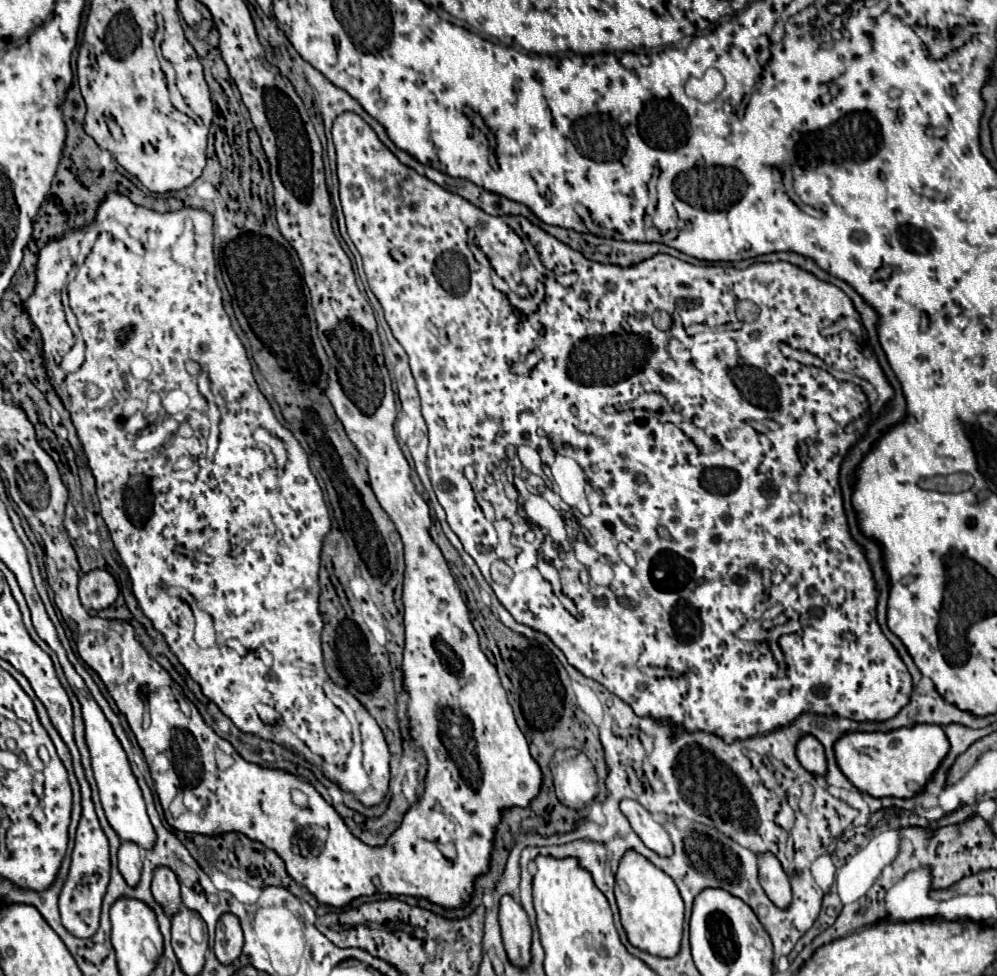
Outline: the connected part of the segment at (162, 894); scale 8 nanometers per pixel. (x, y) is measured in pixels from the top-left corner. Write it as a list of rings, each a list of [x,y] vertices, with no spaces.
[[[160,867],[154,871],[154,879],[152,879],[152,895],[156,899],[156,903],[160,903],[160,907],[164,909],[164,913],[168,917],[176,915],[176,911],[180,911],[182,907],[182,899],[180,899],[180,885],[176,875],[166,869]]]

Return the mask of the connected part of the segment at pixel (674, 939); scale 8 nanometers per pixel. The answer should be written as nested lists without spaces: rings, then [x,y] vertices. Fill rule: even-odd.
[[[628,851],[616,873],[616,903],[620,909],[622,927],[628,941],[656,957],[676,957],[680,953],[682,931],[684,931],[684,903],[674,881],[660,869],[656,869],[642,855]]]

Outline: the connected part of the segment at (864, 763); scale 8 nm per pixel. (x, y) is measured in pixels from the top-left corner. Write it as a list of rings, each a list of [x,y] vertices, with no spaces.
[[[914,725],[890,733],[850,733],[836,741],[834,753],[840,771],[850,783],[874,799],[898,797],[910,799],[924,791],[938,765],[950,751],[950,741],[938,725]]]

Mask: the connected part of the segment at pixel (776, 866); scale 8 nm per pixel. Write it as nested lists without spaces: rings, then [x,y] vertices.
[[[764,853],[758,857],[760,861],[760,885],[766,891],[768,899],[776,903],[784,911],[788,903],[792,903],[792,891],[790,891],[790,881],[786,873],[782,871],[780,861],[772,853]]]

